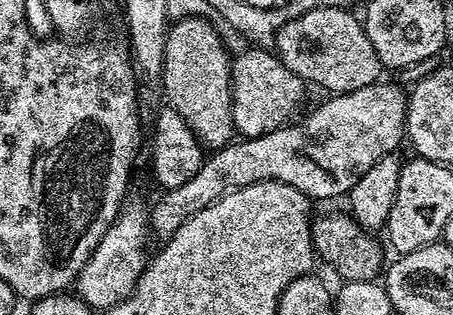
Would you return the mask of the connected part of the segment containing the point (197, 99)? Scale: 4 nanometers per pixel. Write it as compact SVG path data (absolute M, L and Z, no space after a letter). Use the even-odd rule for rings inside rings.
M181 19L175 23L165 37L165 60L159 76L159 84L165 90L164 102L187 121L201 146L214 151L225 147L235 135L231 54L220 33L207 20Z

